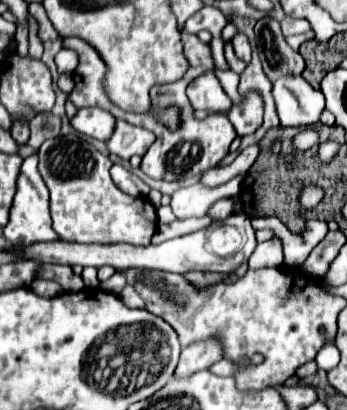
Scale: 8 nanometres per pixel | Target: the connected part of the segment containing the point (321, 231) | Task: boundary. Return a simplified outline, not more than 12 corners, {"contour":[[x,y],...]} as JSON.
{"contour":[[275,216],[254,217],[255,230],[283,241],[285,265],[299,267],[329,231],[307,220],[291,233]]}

